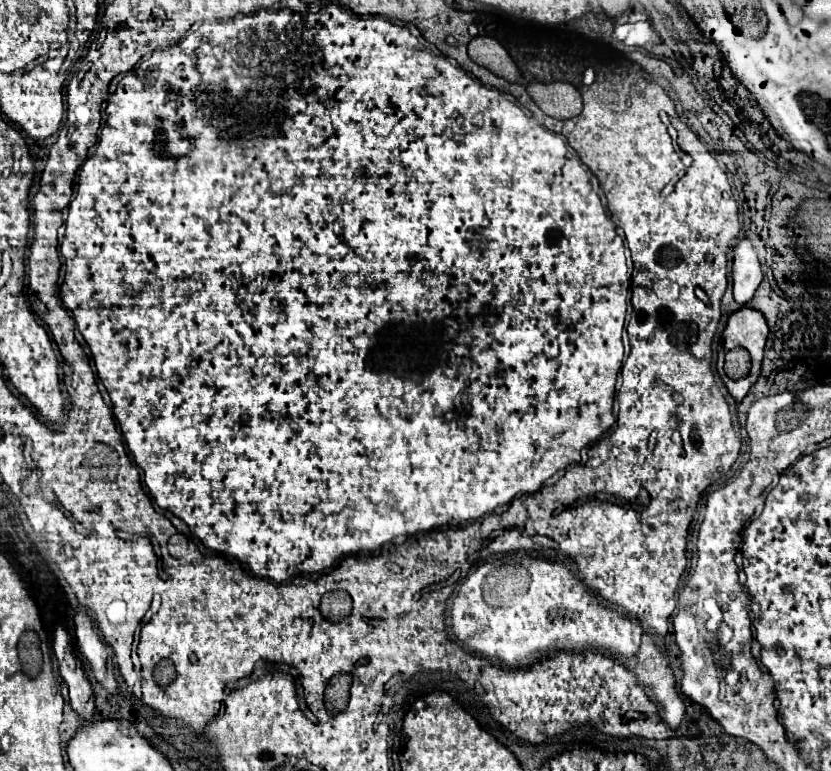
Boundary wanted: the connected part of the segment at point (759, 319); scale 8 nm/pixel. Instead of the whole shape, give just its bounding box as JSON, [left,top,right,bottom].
[723,307,769,403]

